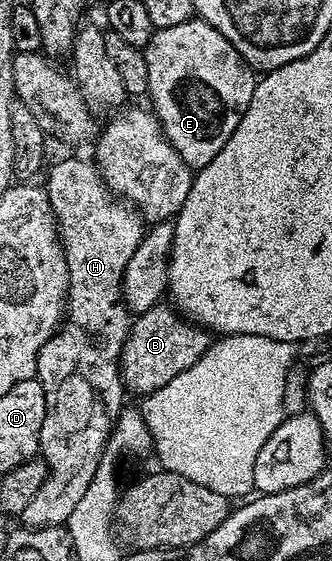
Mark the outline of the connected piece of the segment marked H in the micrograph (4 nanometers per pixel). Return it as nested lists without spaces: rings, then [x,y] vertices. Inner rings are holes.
[[[68,157],[47,170],[44,190],[56,217],[60,241],[64,245],[68,268],[68,299],[66,316],[56,333],[42,347],[36,364],[35,380],[42,383],[46,399],[46,415],[42,419],[39,456],[48,465],[48,478],[38,495],[26,503],[18,517],[29,529],[63,526],[70,519],[74,507],[82,501],[86,489],[98,471],[104,448],[115,427],[121,409],[125,408],[126,390],[120,367],[120,357],[128,332],[132,329],[133,314],[124,303],[124,272],[130,255],[138,251],[146,232],[143,214],[131,202],[117,196],[105,183],[99,169],[91,160]]]

